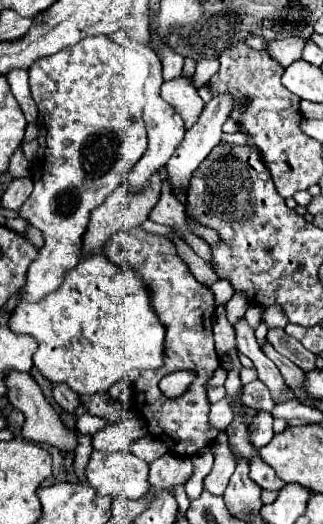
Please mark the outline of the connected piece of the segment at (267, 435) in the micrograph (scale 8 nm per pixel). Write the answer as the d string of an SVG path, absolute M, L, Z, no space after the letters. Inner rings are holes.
M257 411L257 415L251 421L251 435L255 449L261 449L265 443L273 437L273 415L269 411Z

